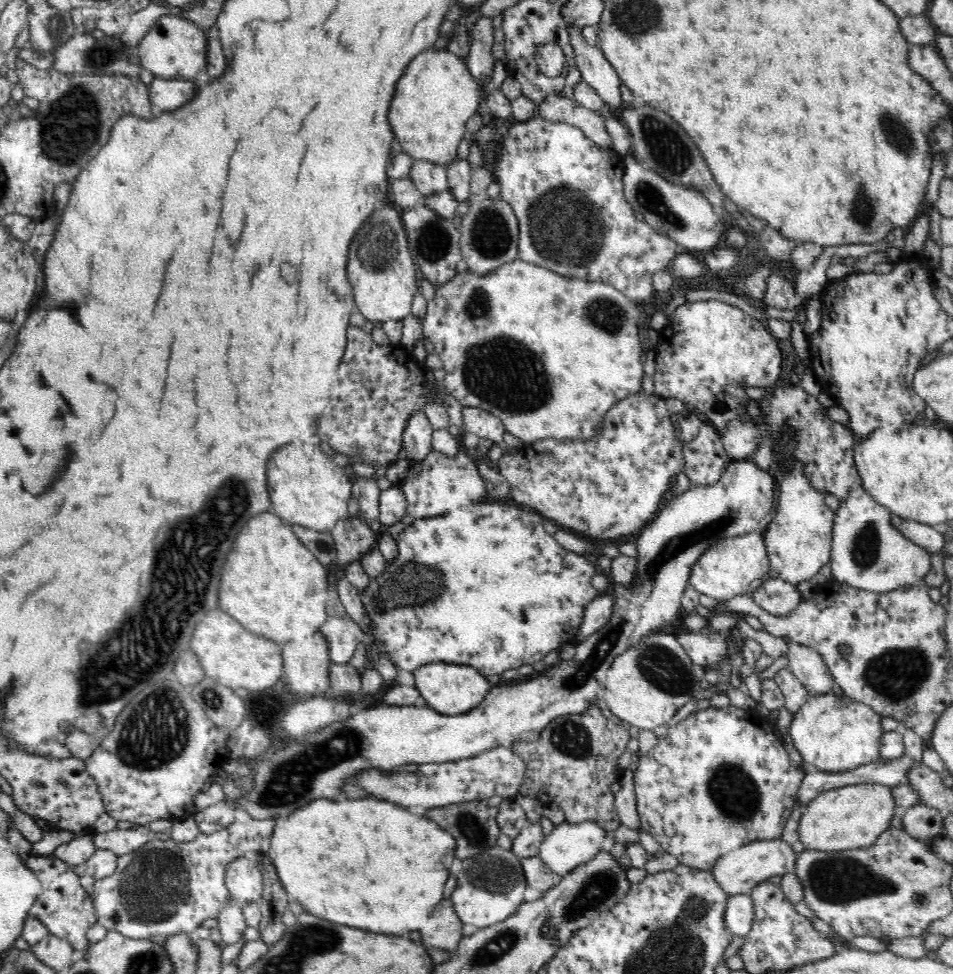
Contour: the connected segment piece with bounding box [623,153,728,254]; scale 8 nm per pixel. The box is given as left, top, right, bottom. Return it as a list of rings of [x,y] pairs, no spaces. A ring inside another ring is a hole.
[[[632,154],[623,156],[623,194],[626,201],[632,206],[635,212],[644,216],[645,222],[658,234],[668,237],[678,244],[684,251],[693,253],[703,253],[721,247],[721,238],[726,232],[727,226],[723,223],[721,216],[715,212],[715,208],[710,202],[696,189],[690,189],[678,184],[671,184],[664,180],[657,172],[644,168],[633,157]]]

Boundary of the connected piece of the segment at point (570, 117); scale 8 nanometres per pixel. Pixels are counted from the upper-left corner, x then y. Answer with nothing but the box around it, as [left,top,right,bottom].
[536,94,613,146]

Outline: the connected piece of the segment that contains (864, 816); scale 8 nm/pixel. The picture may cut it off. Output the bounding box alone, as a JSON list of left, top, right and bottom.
[798,784,896,852]

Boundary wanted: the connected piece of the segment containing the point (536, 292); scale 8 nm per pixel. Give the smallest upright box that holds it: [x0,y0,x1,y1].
[423,259,642,444]

